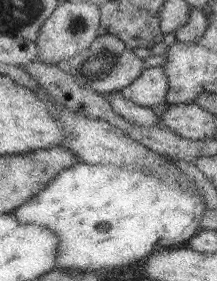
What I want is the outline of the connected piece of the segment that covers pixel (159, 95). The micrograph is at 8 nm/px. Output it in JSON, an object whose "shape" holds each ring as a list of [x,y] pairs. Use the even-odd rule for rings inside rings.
{"shape":[[[144,68],[138,77],[122,88],[122,97],[132,100],[136,105],[152,107],[158,103],[166,104],[165,95],[168,89],[166,76],[162,68]]]}

